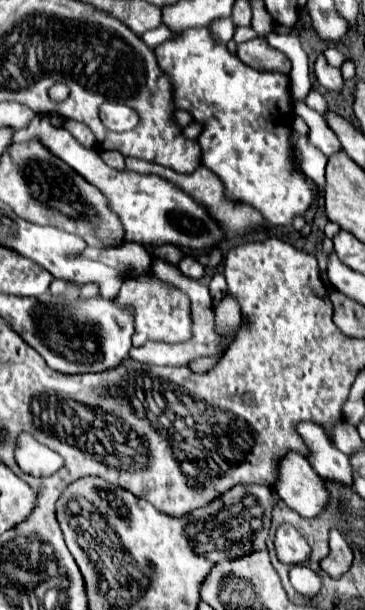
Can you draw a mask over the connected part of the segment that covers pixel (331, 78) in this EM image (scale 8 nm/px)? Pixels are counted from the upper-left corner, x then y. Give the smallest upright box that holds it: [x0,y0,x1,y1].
[315,56,345,92]

